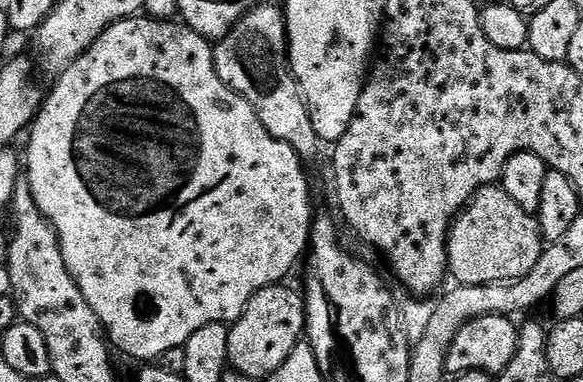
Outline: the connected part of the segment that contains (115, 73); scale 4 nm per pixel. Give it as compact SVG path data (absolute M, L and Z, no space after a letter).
M147 16L123 18L122 21L115 22L113 26L106 28L106 32L102 32L102 36L98 36L96 43L78 61L70 64L70 68L66 68L64 73L55 79L55 82L56 87L52 91L50 89L47 91L40 111L36 113L36 117L30 127L30 133L27 135L27 138L29 138L28 175L26 175L26 181L30 192L34 196L34 204L46 216L48 223L56 229L56 235L62 248L62 260L66 260L66 268L70 272L70 276L74 276L74 280L78 284L82 296L86 296L86 304L90 304L90 308L94 308L94 312L98 316L101 326L104 328L109 343L117 351L120 349L122 353L129 354L132 358L159 360L166 352L183 348L190 340L190 336L194 336L194 332L198 332L198 328L206 328L206 324L218 324L219 322L231 324L236 322L242 316L246 304L256 293L266 289L267 286L275 286L283 283L287 279L284 277L295 268L296 261L303 254L305 257L306 251L310 246L312 219L314 217L314 209L312 210L312 190L308 187L307 176L304 175L304 170L306 170L305 163L300 161L298 152L294 152L294 148L290 148L290 144L286 144L282 140L274 140L274 136L270 136L270 132L266 132L262 120L258 120L258 116L251 104L242 96L235 94L221 80L216 71L214 46L209 39L204 38L198 32L194 32L180 20L161 20Z

